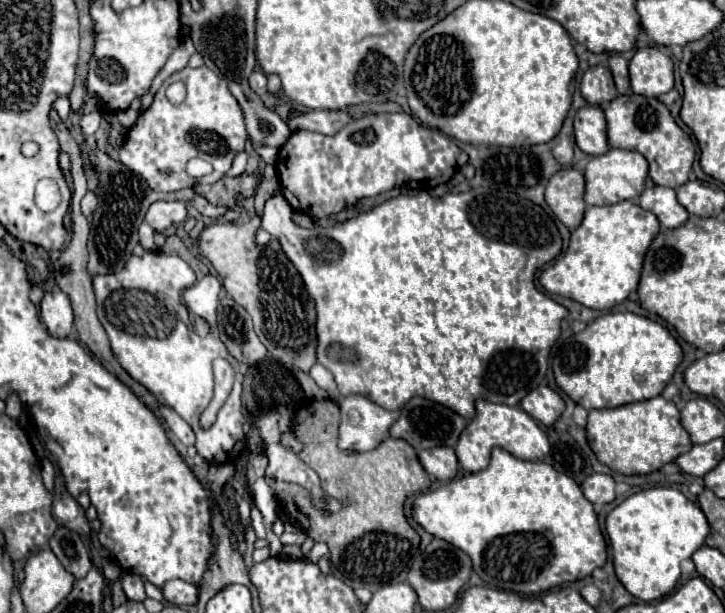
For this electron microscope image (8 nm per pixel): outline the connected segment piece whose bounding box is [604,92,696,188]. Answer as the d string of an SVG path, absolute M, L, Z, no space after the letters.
M630 92L624 96L616 96L604 112L608 122L610 148L640 152L650 164L650 178L660 186L678 188L688 182L696 158L696 148L692 144L692 138L676 124L670 110L662 102Z

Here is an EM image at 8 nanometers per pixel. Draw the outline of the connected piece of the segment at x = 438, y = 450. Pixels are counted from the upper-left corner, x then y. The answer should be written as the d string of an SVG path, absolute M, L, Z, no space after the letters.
M436 446L430 450L422 450L418 454L418 458L420 458L420 464L424 466L424 470L442 482L448 482L458 474L458 460L456 460L456 454L452 448Z

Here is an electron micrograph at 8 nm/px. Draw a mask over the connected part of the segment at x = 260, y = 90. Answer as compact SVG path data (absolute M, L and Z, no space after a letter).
M256 70L256 72L252 72L252 76L250 76L250 88L256 92L256 94L268 94L268 86L266 86L266 76L264 76L264 72L260 72L260 70Z

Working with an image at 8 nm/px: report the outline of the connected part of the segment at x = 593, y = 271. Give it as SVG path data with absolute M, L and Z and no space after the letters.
M624 200L612 206L588 206L582 224L570 236L568 252L543 269L540 284L548 292L572 298L592 310L614 308L636 292L644 256L658 232L658 218L636 202Z

